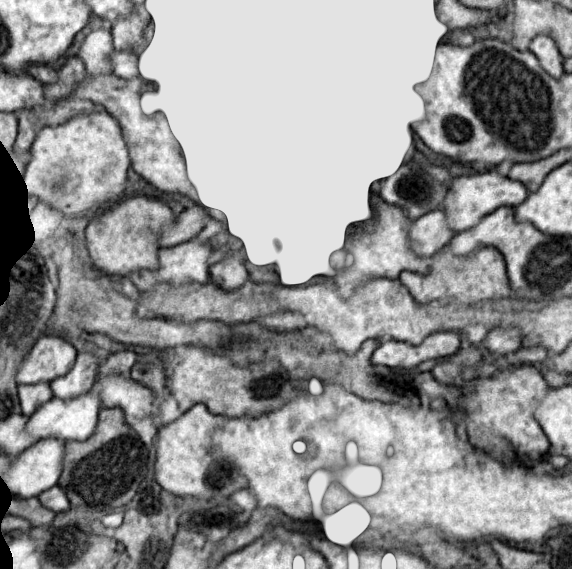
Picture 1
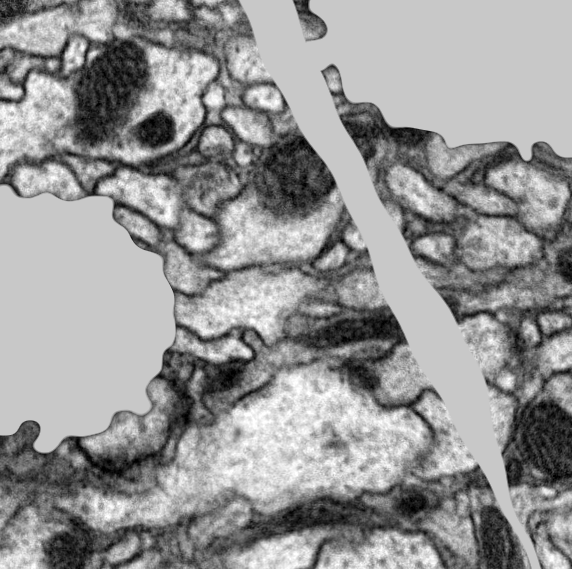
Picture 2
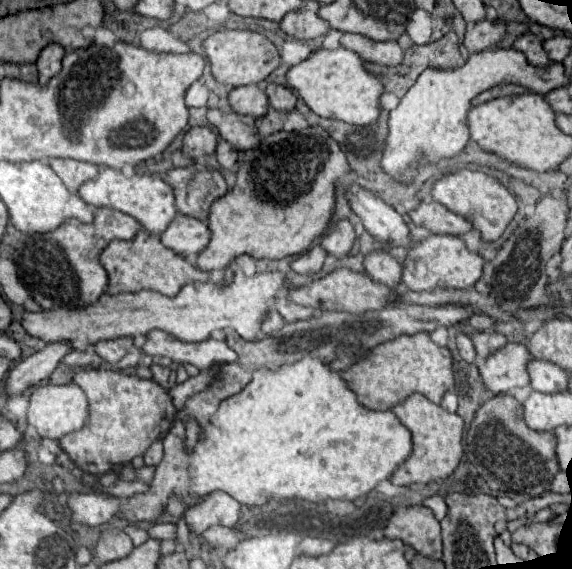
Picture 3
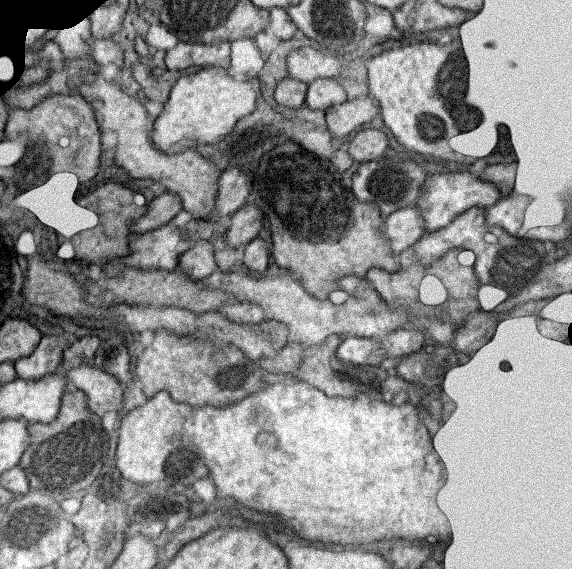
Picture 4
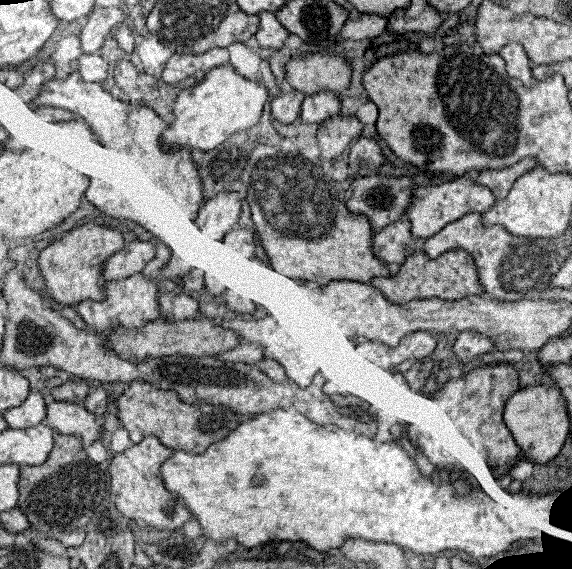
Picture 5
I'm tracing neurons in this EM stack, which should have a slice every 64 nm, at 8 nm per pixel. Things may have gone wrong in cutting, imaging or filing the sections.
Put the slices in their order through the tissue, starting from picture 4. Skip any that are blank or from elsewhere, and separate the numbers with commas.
4, 1, 5, 2, 3

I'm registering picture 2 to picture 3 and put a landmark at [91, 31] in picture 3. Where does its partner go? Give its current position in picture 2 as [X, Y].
[114, 27]

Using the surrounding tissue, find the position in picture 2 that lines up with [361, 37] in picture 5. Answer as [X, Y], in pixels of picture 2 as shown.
[220, 28]

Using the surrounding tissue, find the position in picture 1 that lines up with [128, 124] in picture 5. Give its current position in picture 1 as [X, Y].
[157, 119]

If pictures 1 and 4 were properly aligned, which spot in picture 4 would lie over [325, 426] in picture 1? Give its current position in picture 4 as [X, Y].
[287, 419]

